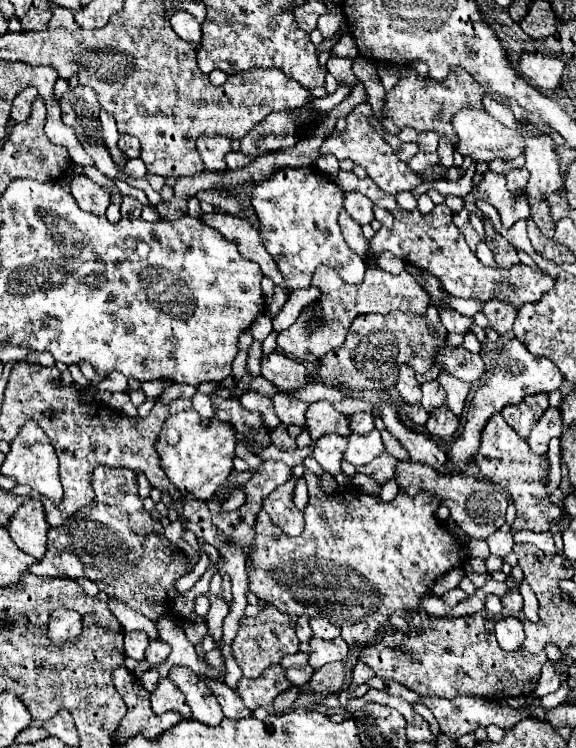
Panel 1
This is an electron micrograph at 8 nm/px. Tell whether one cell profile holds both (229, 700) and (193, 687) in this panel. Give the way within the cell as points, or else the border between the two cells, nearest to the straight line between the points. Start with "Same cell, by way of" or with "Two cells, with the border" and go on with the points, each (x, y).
Two cells, with the border (202, 677), (202, 680), (206, 683), (206, 686), (217, 696), (217, 699), (219, 699), (219, 703), (222, 707), (225, 717)

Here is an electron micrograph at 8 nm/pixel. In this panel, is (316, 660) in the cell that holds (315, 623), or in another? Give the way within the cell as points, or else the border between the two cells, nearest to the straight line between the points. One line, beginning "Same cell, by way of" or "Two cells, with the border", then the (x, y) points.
Two cells, with the border (313, 637), (321, 638), (324, 640), (333, 640), (334, 638), (341, 637)

